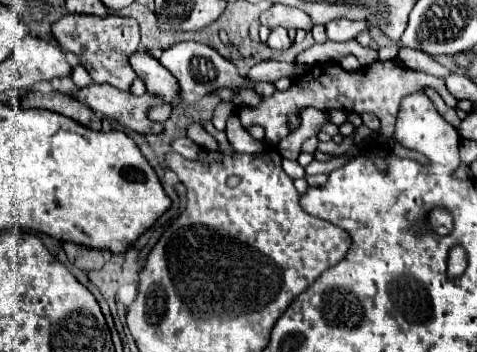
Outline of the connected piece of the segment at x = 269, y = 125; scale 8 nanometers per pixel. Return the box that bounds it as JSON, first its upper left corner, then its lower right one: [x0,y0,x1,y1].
[237,59,457,145]

